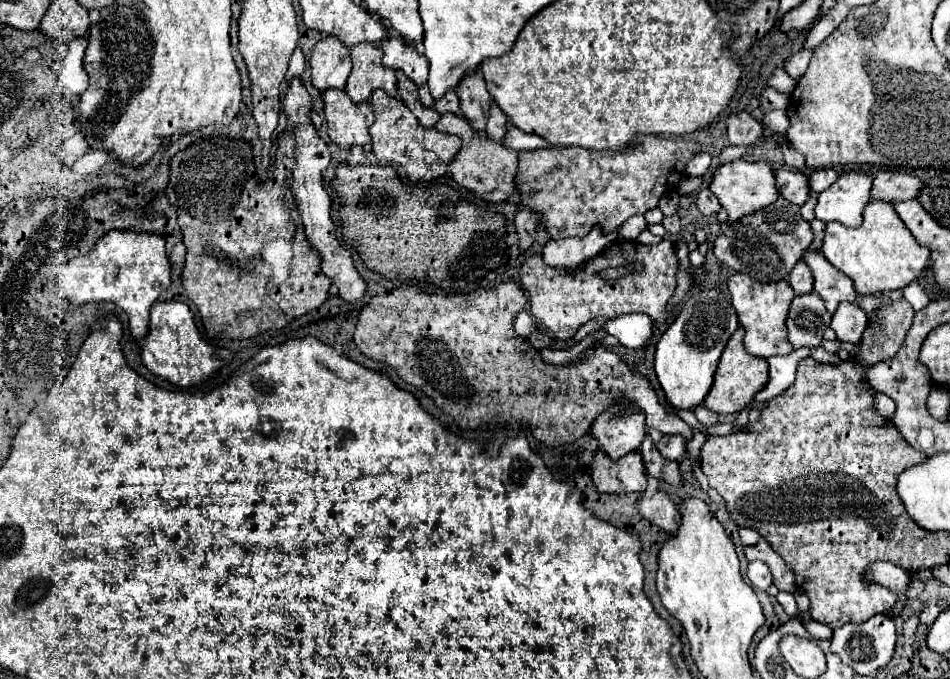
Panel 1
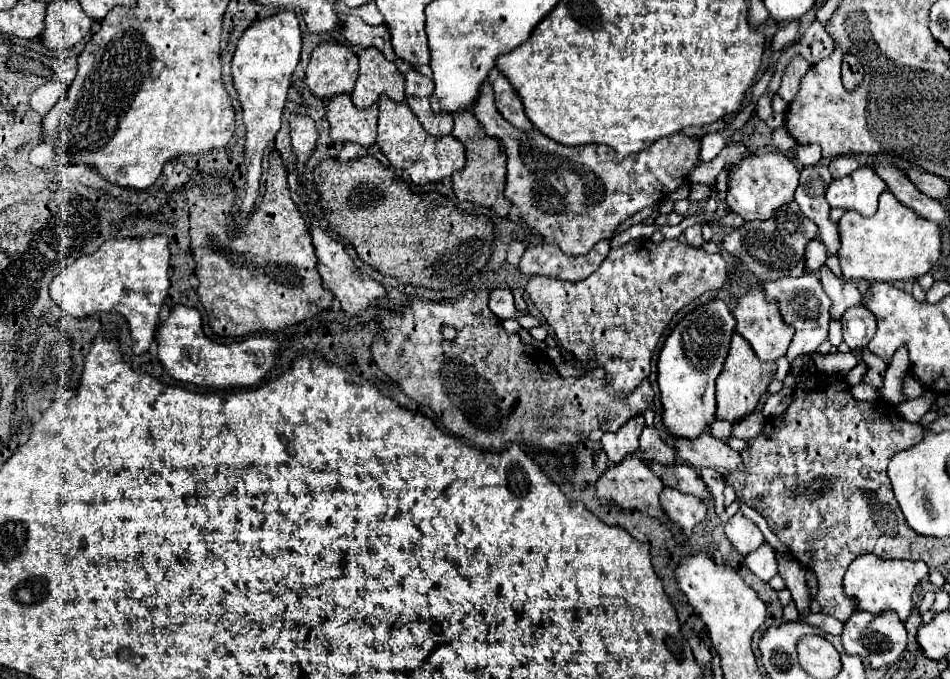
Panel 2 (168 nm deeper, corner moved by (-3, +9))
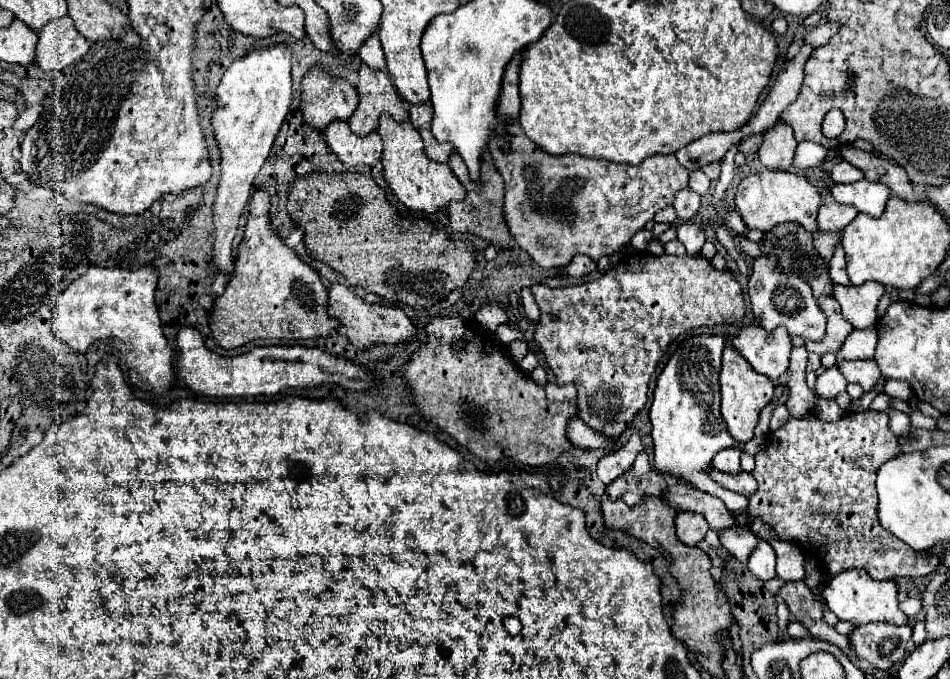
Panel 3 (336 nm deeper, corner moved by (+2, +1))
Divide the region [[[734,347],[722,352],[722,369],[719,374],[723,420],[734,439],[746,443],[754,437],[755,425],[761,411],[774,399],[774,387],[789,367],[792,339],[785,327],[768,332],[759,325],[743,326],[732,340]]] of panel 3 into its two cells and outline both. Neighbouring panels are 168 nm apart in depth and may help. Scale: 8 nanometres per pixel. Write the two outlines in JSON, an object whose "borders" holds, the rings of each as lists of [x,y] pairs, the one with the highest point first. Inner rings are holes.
{"borders":[[[[759,325],[743,326],[732,340],[736,351],[749,362],[755,372],[771,379],[774,387],[789,367],[792,339],[785,327],[768,332]]],[[[725,347],[722,352],[722,369],[719,374],[723,420],[734,439],[746,443],[754,437],[755,425],[759,421],[761,411],[774,399],[774,385],[771,379],[755,372],[749,362],[734,347]]]]}

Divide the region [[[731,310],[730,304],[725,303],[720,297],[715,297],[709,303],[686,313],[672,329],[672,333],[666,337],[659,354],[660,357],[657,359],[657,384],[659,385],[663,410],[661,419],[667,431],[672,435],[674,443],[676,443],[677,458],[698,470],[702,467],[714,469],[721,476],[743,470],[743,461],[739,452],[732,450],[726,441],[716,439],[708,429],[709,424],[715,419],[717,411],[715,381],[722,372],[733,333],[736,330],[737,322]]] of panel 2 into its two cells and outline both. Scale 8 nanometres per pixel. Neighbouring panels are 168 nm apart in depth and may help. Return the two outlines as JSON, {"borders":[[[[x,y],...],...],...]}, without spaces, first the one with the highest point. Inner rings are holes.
{"borders":[[[[720,297],[686,313],[666,337],[657,361],[657,381],[662,401],[661,419],[673,436],[693,439],[715,419],[715,381],[728,356],[736,319],[730,304]]],[[[709,429],[693,439],[673,436],[677,458],[696,469],[714,469],[721,476],[743,470],[739,452],[734,451],[727,442],[712,436]]]]}

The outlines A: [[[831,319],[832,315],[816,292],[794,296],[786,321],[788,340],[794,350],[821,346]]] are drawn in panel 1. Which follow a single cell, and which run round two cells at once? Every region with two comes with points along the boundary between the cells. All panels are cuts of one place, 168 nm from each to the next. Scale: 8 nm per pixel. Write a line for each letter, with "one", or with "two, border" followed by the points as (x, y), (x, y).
A: one

